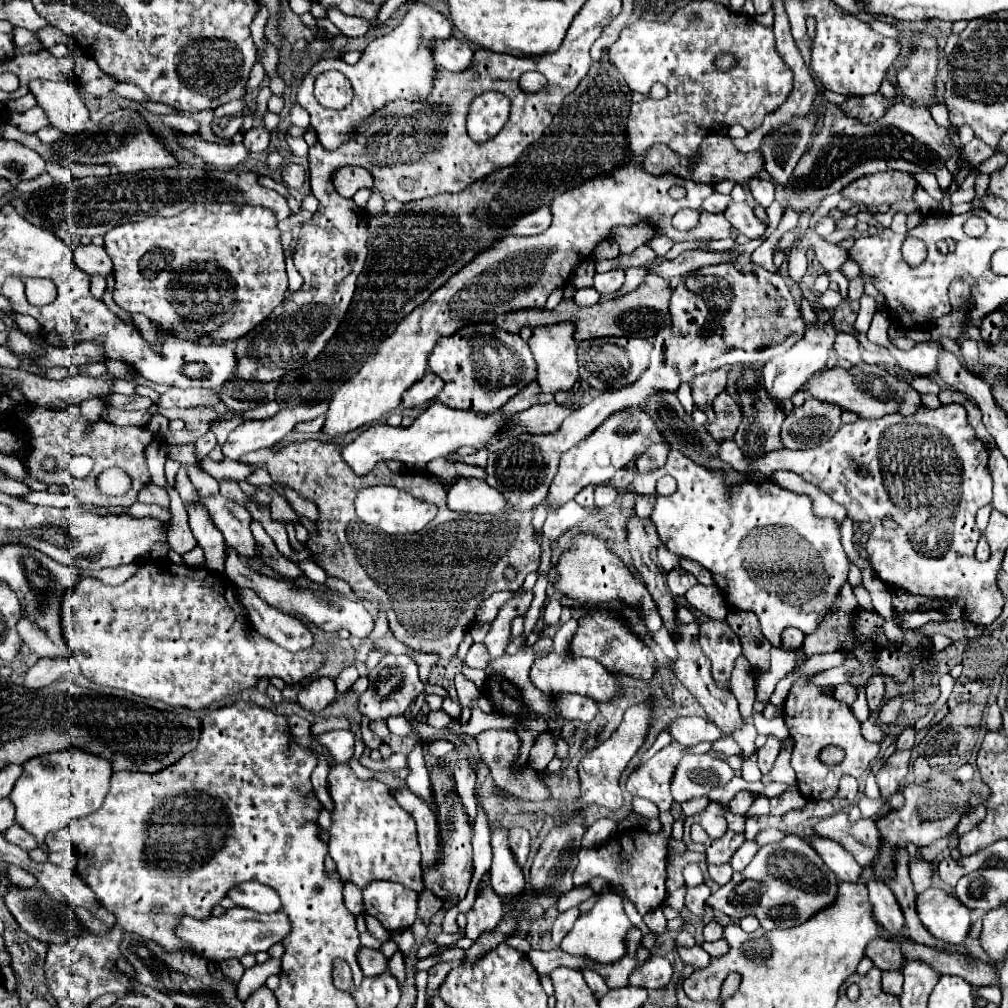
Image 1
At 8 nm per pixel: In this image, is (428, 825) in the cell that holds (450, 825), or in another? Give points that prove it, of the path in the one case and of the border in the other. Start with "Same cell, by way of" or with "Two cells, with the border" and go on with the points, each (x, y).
Two cells, with the border (422, 870), (432, 869), (434, 866), (440, 865), (440, 827), (439, 820), (437, 819), (437, 813)

